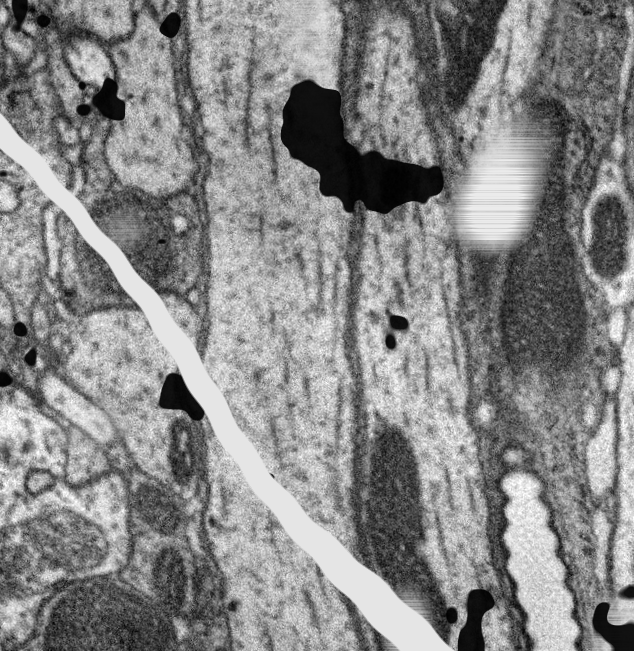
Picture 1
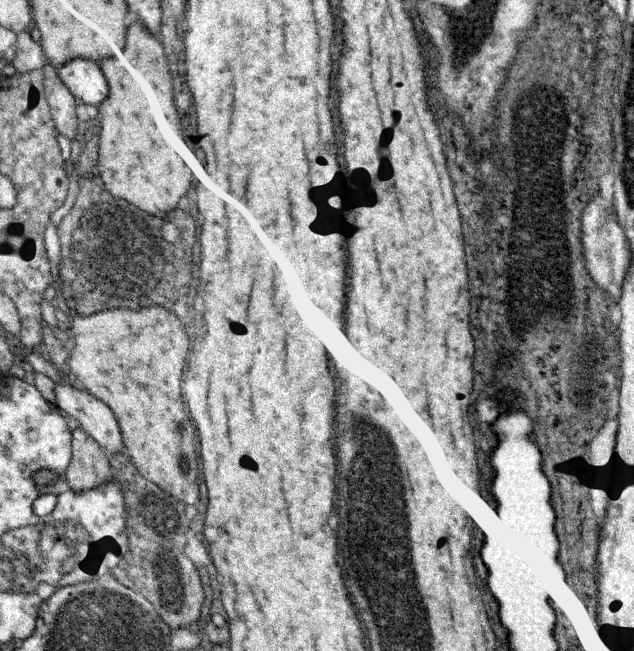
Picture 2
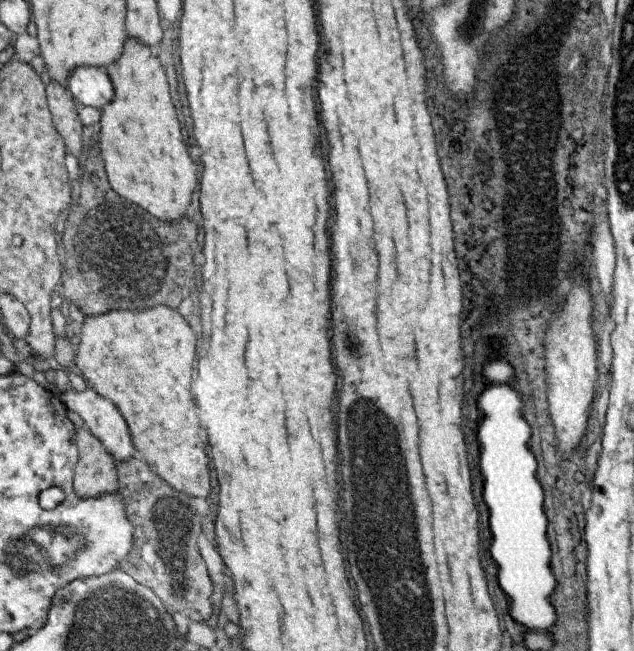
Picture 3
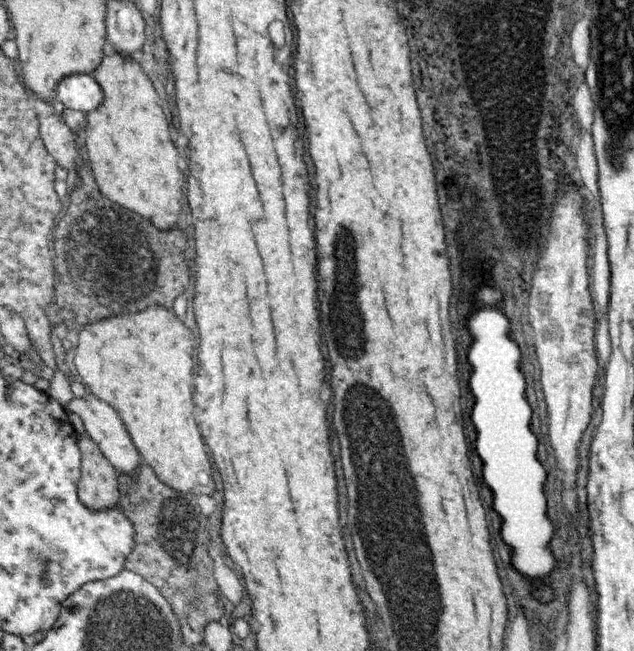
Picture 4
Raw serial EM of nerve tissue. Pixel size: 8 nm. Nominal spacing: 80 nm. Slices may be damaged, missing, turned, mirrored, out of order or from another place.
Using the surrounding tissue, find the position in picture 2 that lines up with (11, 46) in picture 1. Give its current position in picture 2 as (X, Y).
(0, 55)

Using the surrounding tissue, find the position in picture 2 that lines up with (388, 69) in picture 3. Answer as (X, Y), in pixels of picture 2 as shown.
(395, 63)

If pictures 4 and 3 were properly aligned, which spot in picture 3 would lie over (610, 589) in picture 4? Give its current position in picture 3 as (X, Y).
(602, 612)

